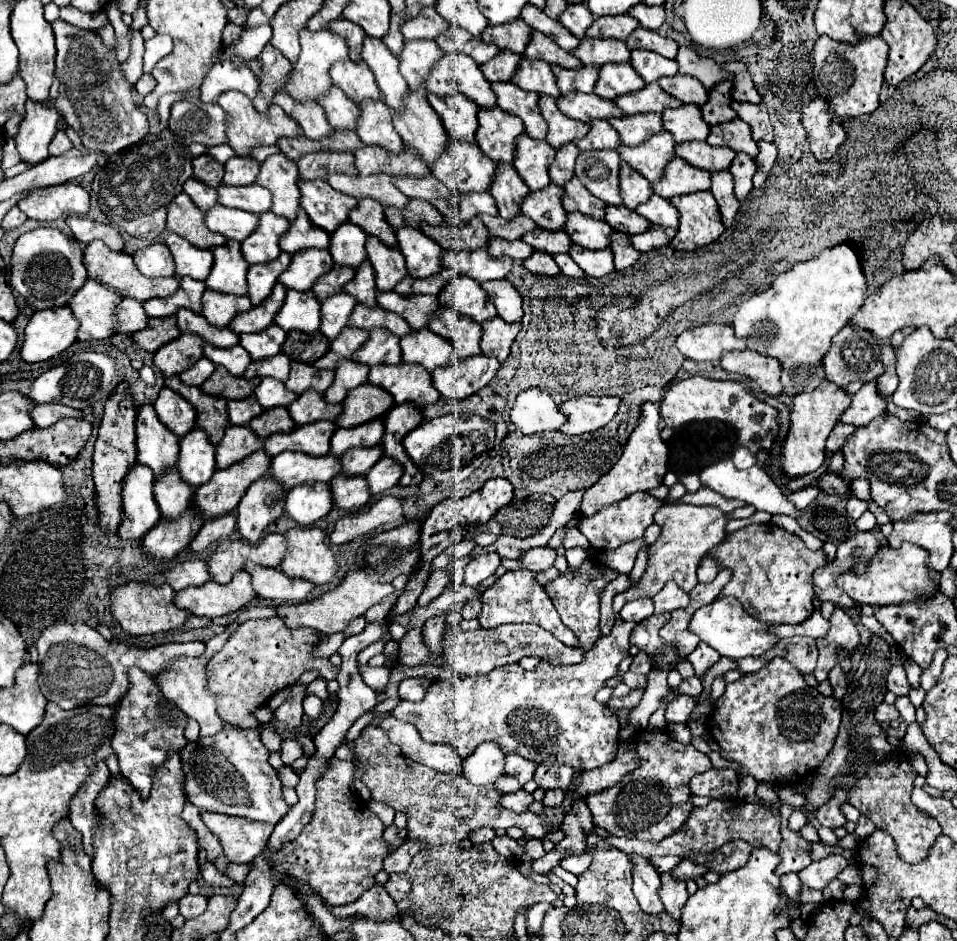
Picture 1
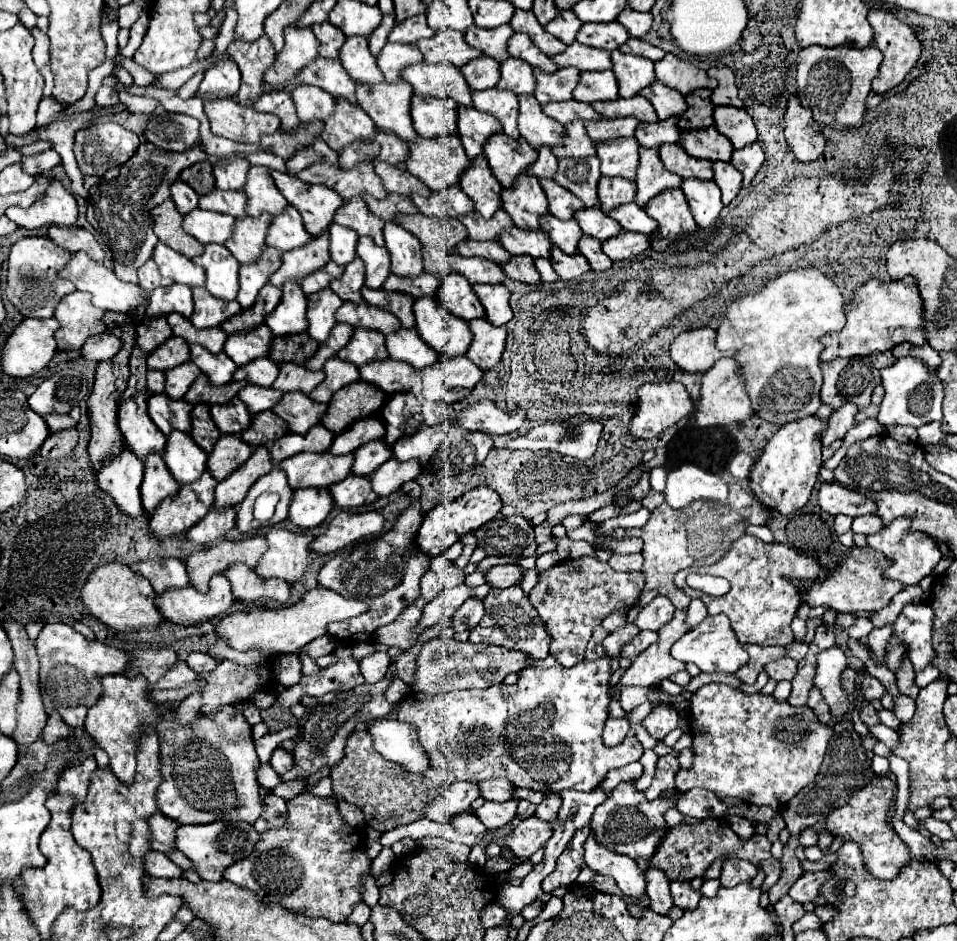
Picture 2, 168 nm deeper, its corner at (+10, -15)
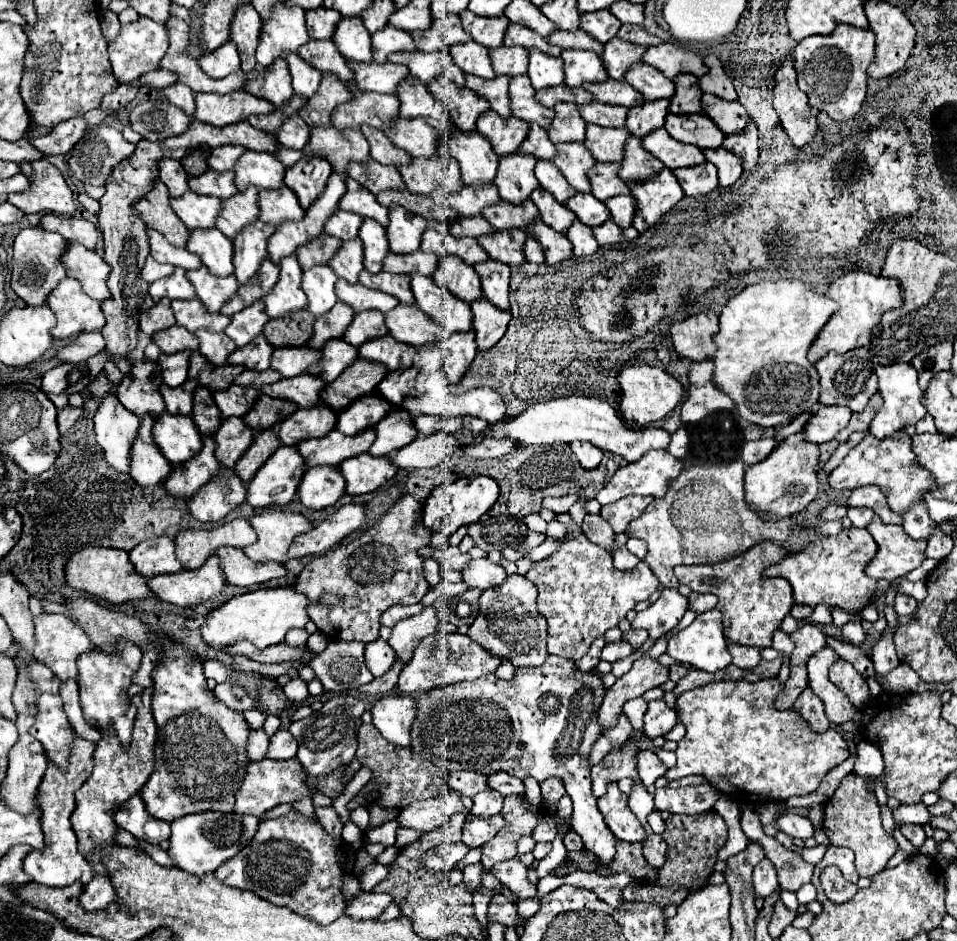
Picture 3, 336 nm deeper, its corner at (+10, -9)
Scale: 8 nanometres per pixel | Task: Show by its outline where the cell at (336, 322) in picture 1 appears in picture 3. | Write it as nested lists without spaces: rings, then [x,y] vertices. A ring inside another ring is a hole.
[[[320,265],[318,269],[310,269],[310,273],[304,273],[302,289],[308,297],[308,311],[314,317],[326,315],[338,301],[336,291],[334,291],[336,279],[338,277],[328,265]]]

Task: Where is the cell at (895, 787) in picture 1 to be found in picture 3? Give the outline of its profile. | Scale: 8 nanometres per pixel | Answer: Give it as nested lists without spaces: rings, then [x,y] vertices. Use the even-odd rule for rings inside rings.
[[[854,773],[844,777],[834,795],[824,803],[824,831],[830,837],[832,845],[842,845],[854,851],[856,871],[860,877],[872,877],[874,873],[886,869],[886,863],[898,851],[896,839],[882,827],[874,793],[868,791],[866,781]]]

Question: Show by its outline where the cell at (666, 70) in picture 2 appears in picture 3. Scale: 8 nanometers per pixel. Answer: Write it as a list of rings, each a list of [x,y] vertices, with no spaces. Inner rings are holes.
[[[662,43],[658,47],[648,47],[642,61],[646,65],[660,69],[668,79],[674,79],[682,73],[692,73],[696,77],[702,77],[708,71],[700,55],[692,51],[684,51],[682,47],[674,43]]]

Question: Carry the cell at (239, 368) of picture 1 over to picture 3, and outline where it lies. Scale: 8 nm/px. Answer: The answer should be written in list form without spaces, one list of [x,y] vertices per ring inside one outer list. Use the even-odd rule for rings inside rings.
[[[200,329],[196,333],[196,337],[200,339],[200,353],[212,363],[212,365],[224,365],[228,355],[234,353],[236,345],[234,341],[230,341],[230,337],[226,337],[224,333],[206,333],[206,329]]]

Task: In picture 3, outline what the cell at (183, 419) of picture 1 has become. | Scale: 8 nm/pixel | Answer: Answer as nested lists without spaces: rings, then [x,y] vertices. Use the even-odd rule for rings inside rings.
[[[186,381],[182,387],[160,387],[160,395],[164,397],[166,411],[170,415],[190,415],[192,413],[192,393],[196,389],[196,381]]]

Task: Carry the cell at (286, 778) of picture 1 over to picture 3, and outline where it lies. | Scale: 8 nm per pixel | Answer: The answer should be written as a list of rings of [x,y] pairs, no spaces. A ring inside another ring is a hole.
[[[250,729],[250,741],[248,741],[248,757],[252,761],[262,761],[268,753],[268,735],[260,729],[260,731],[254,731]]]

